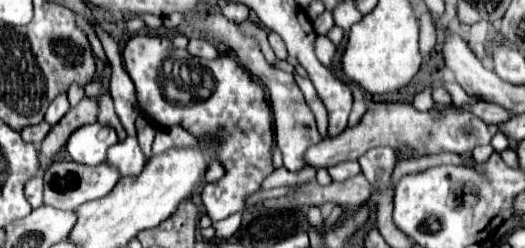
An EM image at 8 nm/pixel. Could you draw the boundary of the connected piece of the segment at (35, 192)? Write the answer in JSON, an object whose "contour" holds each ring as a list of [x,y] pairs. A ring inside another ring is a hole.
{"contour":[[[40,176],[30,178],[30,180],[24,184],[24,194],[26,194],[26,200],[30,202],[32,208],[42,206],[42,178],[40,178]]]}

